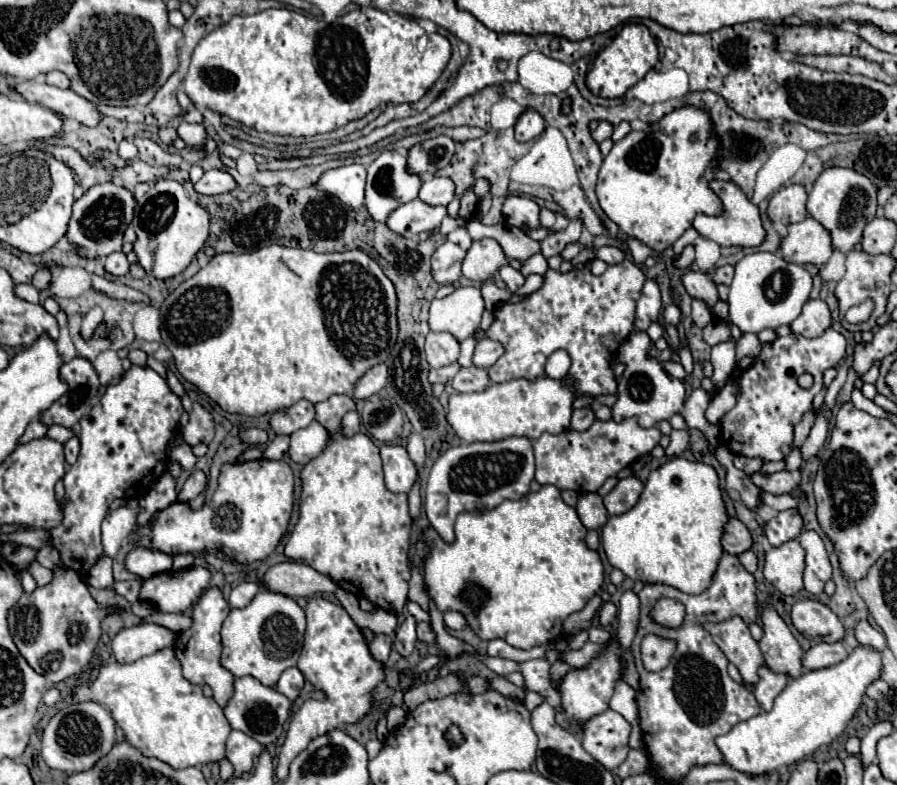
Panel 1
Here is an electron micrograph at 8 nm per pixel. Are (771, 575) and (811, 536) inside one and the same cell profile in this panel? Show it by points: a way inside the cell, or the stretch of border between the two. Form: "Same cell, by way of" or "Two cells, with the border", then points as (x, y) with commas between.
Two cells, with the border (799, 538), (800, 543), (804, 546), (804, 549), (806, 550), (805, 569), (803, 576), (803, 580), (805, 583), (804, 593)

